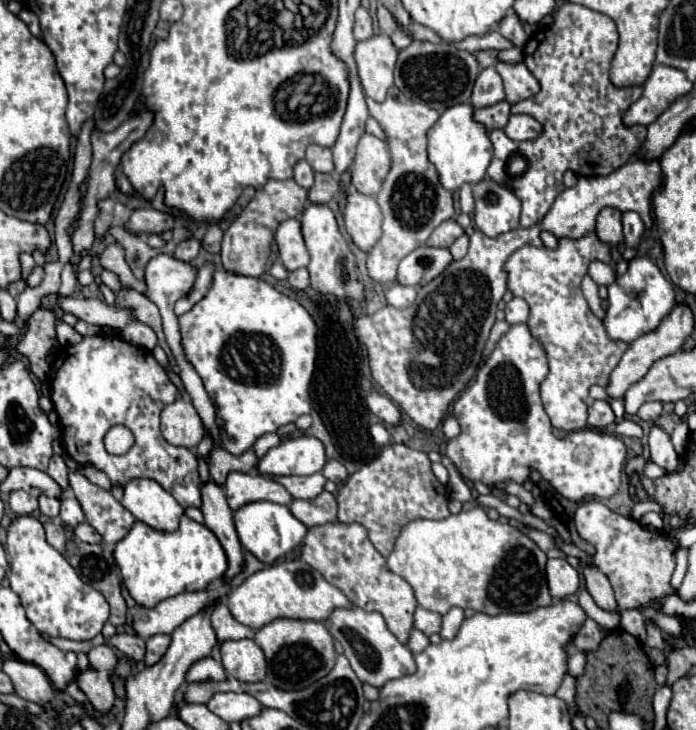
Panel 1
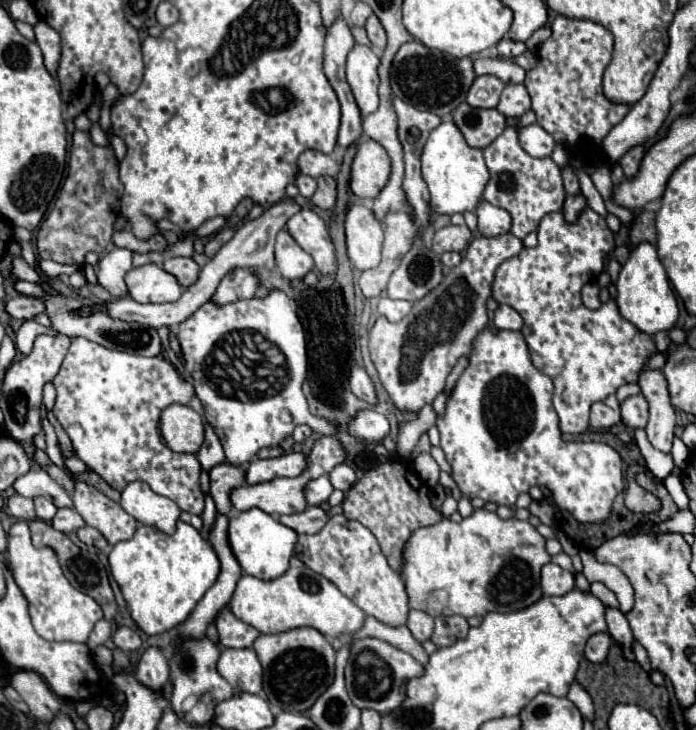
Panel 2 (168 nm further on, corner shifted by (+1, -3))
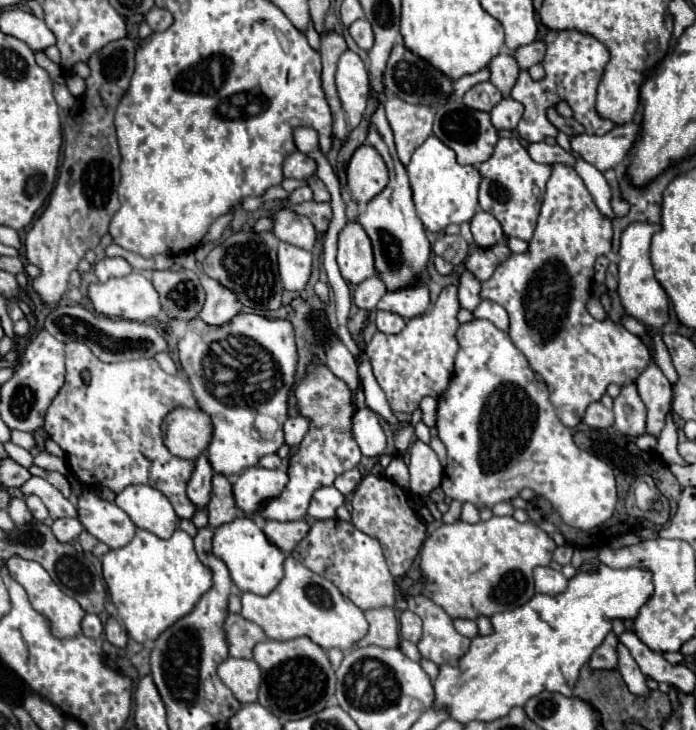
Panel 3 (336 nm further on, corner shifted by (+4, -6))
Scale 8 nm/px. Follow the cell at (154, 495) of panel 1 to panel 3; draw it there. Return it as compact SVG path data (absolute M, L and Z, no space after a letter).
M128 486L116 496L116 504L138 528L148 530L158 538L170 538L178 526L178 516L170 500L152 486Z

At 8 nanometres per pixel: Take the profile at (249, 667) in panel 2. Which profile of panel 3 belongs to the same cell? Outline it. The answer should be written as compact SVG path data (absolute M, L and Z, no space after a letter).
M226 658L218 666L220 680L232 690L238 702L250 704L258 700L260 688L260 666L246 658Z

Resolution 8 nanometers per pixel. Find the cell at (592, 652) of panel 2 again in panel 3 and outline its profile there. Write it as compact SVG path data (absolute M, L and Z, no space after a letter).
M610 632L604 642L592 652L592 658L588 662L590 668L600 668L600 670L610 670L610 668L616 668L616 644L618 644L618 638L614 632Z

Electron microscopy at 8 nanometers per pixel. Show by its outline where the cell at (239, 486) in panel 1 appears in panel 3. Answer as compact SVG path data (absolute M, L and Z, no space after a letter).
M312 364L308 368L308 376L296 388L296 398L302 416L310 416L312 424L308 434L304 436L300 448L290 458L290 480L284 486L282 494L276 498L268 498L262 510L256 514L264 520L302 520L308 512L308 504L312 492L322 486L332 486L334 478L346 470L352 470L360 462L360 448L350 434L350 418L354 414L354 404L350 400L348 386L338 380L326 366Z

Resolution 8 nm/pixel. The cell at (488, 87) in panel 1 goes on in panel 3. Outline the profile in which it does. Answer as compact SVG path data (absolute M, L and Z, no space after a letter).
M492 82L476 84L464 94L464 104L472 110L490 112L500 100L502 100L502 94L500 90L496 90L496 86L492 86Z

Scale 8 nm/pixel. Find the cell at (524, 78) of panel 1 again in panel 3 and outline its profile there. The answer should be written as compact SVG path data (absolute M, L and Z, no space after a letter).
M510 96L502 98L500 104L496 104L494 110L490 112L492 124L494 124L496 130L502 130L502 128L514 130L520 122L522 114L524 114L524 106L520 102L516 102L514 98L510 98Z

